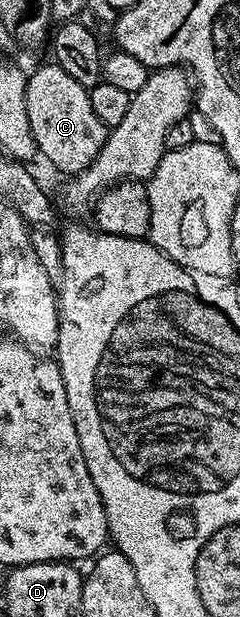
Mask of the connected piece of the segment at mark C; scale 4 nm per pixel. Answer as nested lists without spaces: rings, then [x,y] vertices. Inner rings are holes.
[[[54,63],[30,70],[25,91],[25,111],[29,115],[29,127],[33,131],[35,148],[55,169],[66,175],[85,171],[89,163],[97,159],[101,147],[105,147],[109,132],[105,123],[97,119],[93,103],[89,103],[89,91],[61,67]]]

